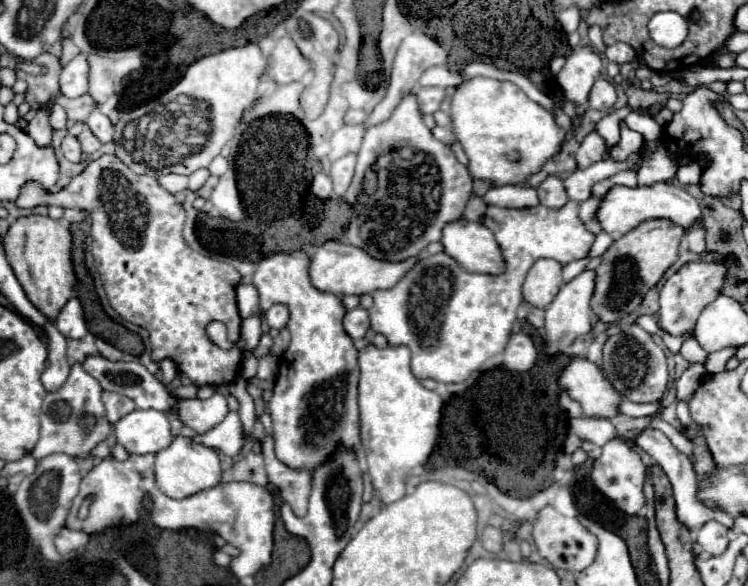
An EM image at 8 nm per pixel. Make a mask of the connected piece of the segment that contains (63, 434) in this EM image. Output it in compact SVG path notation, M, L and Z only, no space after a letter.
M77 363L71 367L71 375L61 389L47 393L41 407L41 437L31 451L35 459L43 459L51 453L65 453L75 459L91 457L91 451L109 437L111 425L105 417L101 401L101 385Z

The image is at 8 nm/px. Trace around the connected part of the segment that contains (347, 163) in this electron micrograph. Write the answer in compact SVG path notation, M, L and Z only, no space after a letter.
M347 155L347 157L333 163L331 177L333 177L333 183L335 183L335 193L339 197L345 195L345 191L351 183L351 177L353 177L353 169L355 169L355 155Z

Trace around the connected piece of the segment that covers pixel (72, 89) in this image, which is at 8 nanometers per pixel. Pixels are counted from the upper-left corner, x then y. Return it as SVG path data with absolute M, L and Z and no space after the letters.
M83 53L75 55L61 73L61 93L65 97L79 97L89 89L89 61Z

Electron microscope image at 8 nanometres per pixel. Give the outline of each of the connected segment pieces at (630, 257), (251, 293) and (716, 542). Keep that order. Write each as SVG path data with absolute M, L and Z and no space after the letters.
M653 219L615 239L613 245L603 253L603 261L597 267L595 293L591 299L593 313L603 323L615 323L633 313L641 305L645 293L655 287L663 273L677 261L679 239L683 233L683 227L673 225L667 219Z
M239 285L239 287L237 287L237 305L239 305L241 317L261 315L261 313L263 313L263 311L259 309L257 291L255 291L253 285Z
M717 521L707 523L707 525L703 525L703 529L699 531L697 543L703 547L705 553L709 553L709 555L719 555L719 553L723 553L723 551L727 549L729 529L723 527L723 525L717 523Z

